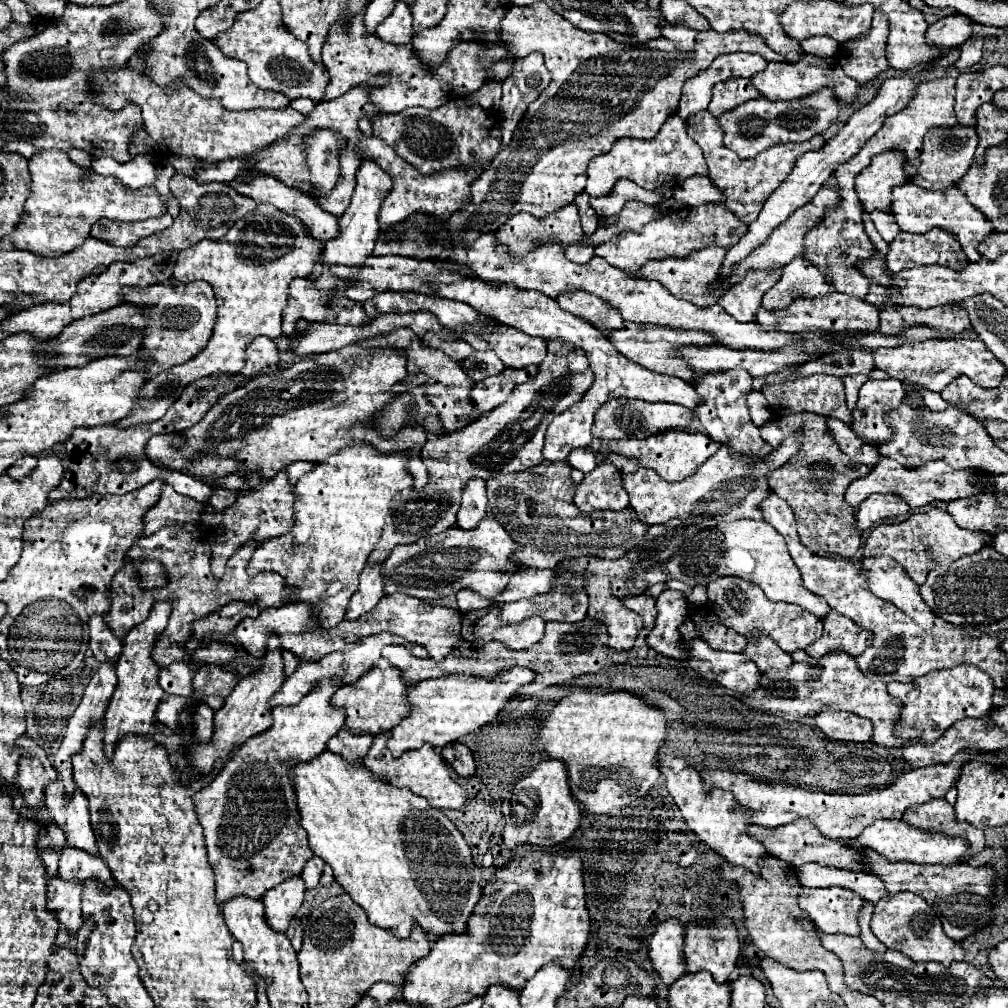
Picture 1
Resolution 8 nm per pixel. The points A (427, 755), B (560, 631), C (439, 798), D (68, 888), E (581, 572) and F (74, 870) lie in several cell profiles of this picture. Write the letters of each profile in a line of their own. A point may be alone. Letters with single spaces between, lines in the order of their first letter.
A C
B
D
E
F

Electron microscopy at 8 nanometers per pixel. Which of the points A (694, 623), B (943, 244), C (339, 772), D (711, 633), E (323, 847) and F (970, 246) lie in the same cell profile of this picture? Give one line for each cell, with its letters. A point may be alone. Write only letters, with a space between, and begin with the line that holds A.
A D
B
C E
F

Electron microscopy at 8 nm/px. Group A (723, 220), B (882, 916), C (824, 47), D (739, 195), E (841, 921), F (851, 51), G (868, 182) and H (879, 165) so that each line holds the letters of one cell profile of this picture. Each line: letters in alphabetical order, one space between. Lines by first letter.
A
B
C
D
E
F
G H

